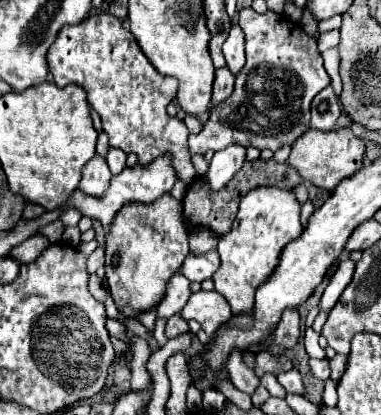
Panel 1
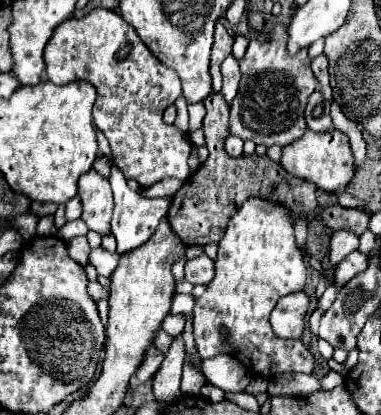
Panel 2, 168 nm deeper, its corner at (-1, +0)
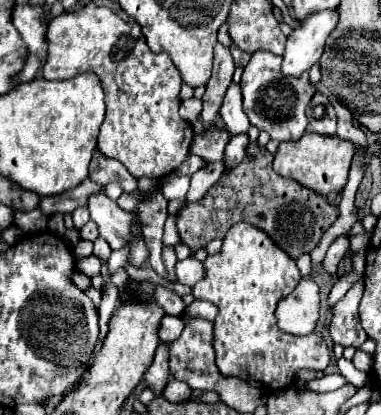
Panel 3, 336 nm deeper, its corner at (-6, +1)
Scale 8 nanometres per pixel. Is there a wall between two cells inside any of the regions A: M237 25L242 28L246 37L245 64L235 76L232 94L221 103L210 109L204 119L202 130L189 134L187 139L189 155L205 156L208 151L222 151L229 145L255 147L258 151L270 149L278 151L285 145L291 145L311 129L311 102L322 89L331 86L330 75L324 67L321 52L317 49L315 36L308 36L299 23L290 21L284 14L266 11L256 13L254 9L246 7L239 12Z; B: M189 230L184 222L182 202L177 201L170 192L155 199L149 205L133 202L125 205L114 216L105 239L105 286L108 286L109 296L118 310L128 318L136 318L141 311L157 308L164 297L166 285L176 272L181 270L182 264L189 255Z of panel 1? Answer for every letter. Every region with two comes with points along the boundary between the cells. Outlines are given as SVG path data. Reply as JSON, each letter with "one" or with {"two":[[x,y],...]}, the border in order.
{"A":"one","B":"one"}

